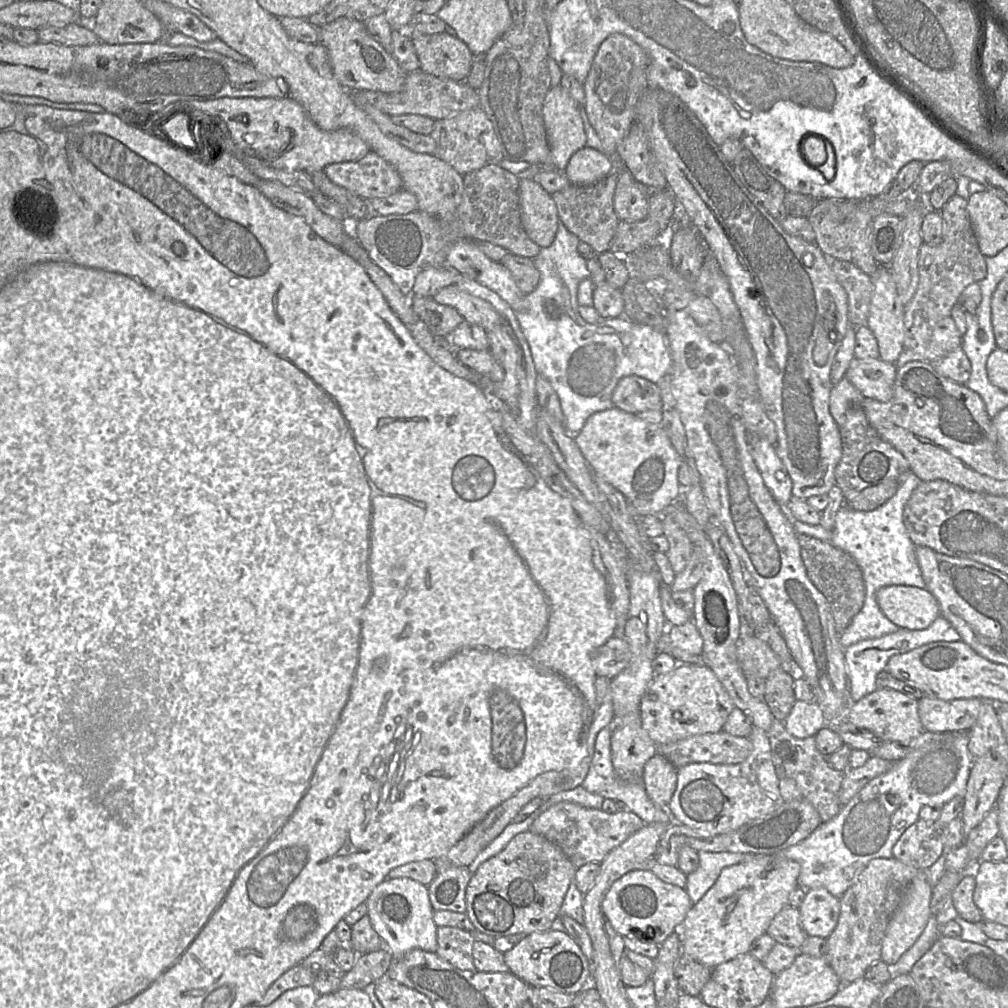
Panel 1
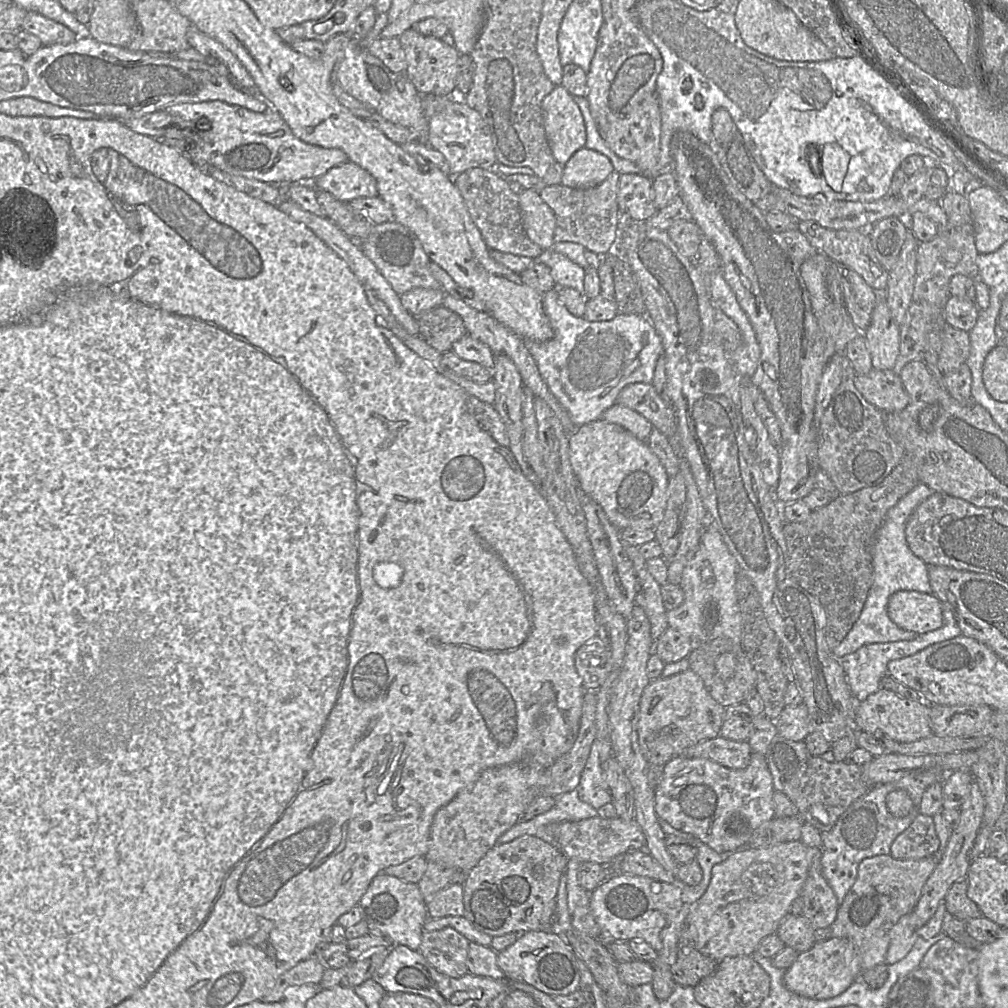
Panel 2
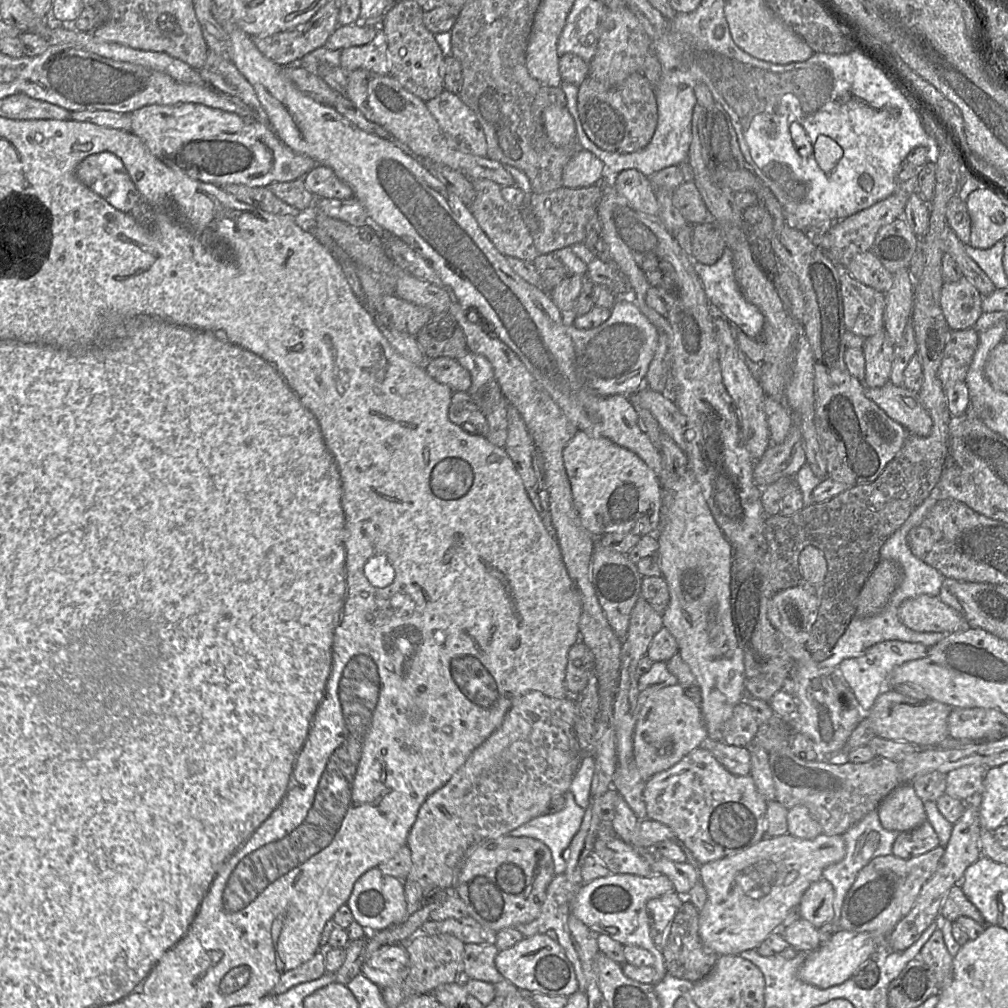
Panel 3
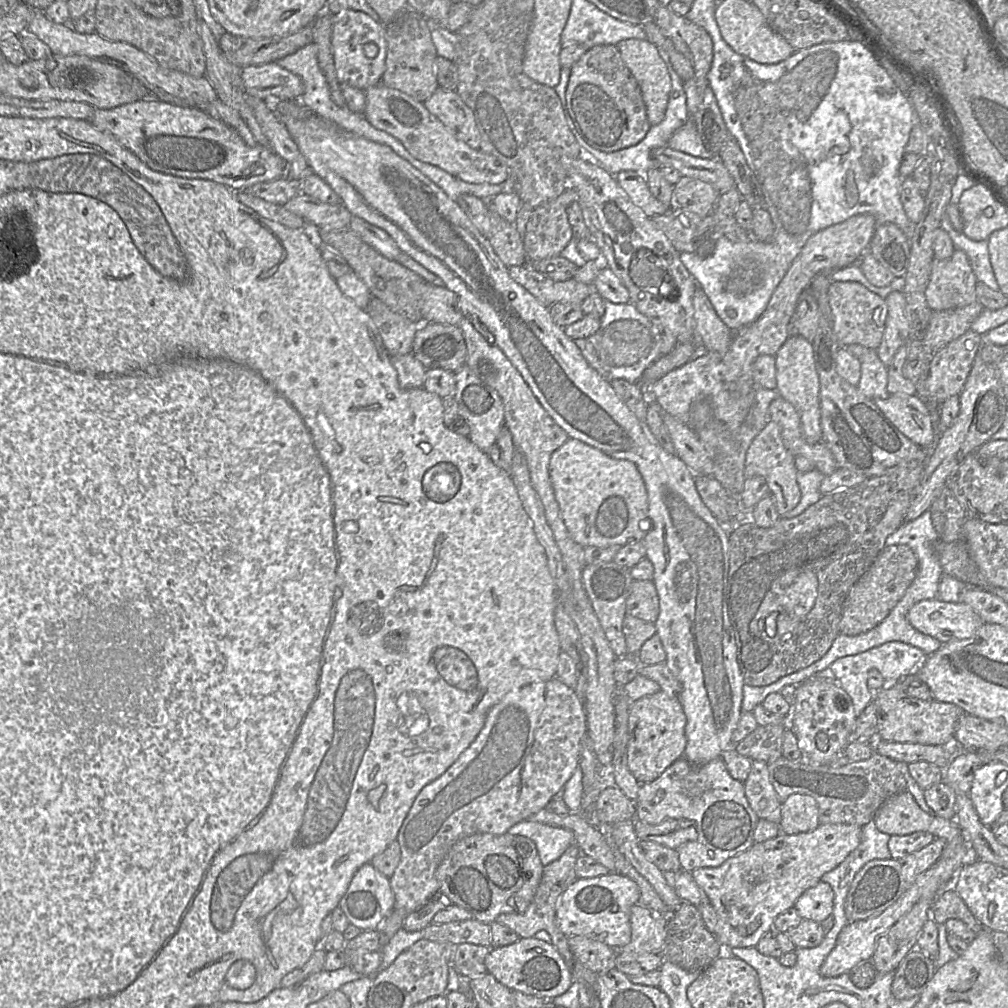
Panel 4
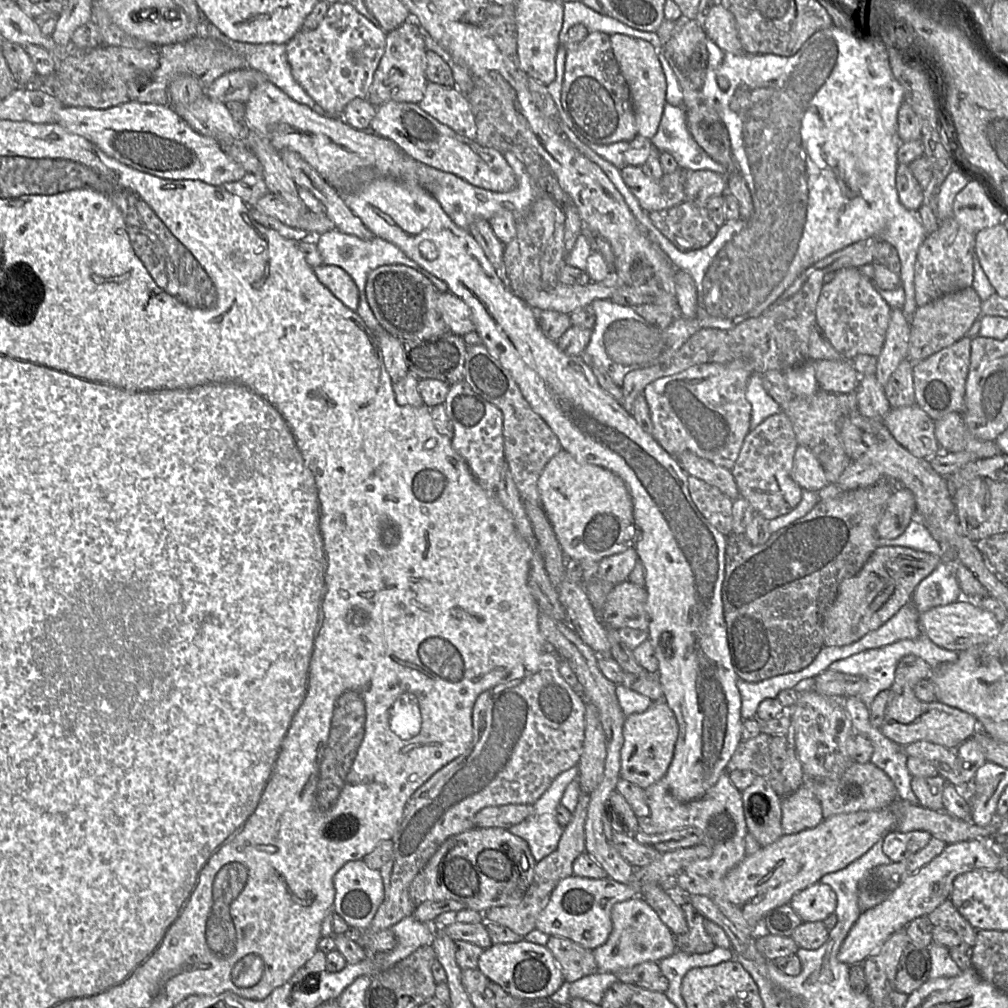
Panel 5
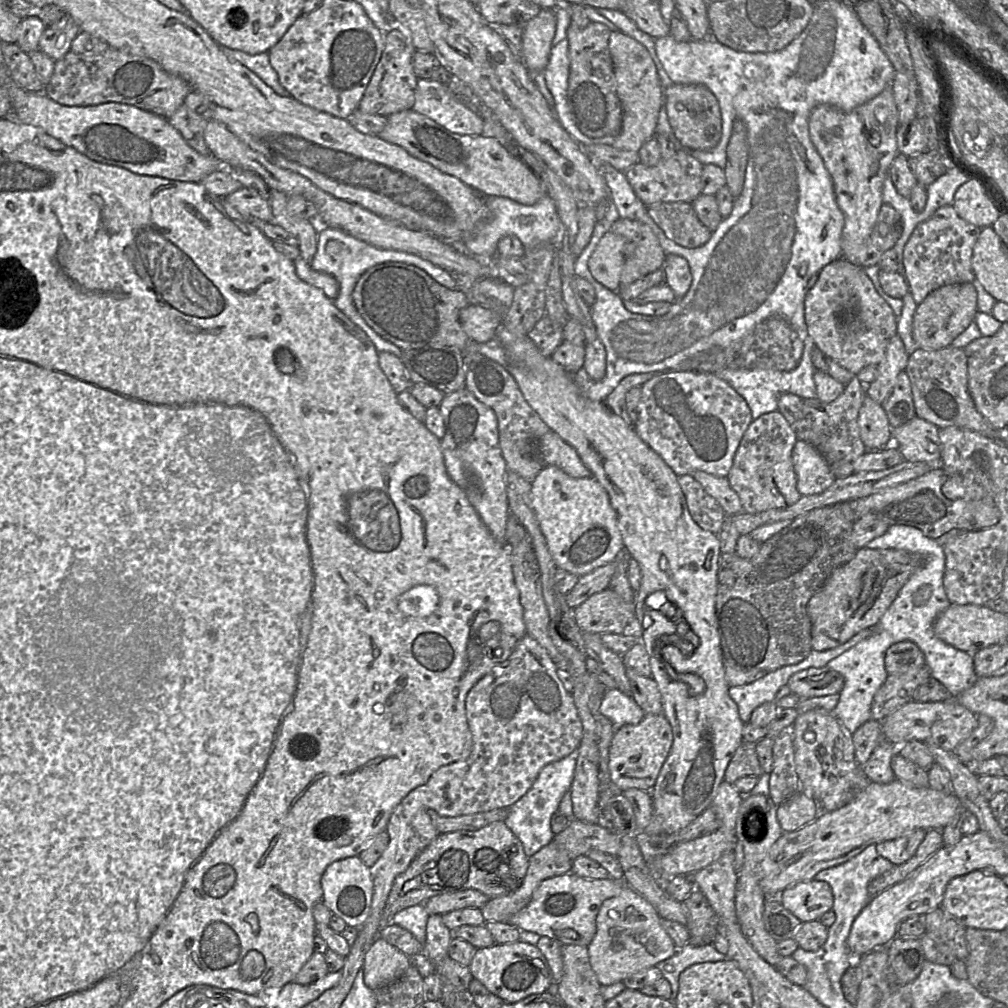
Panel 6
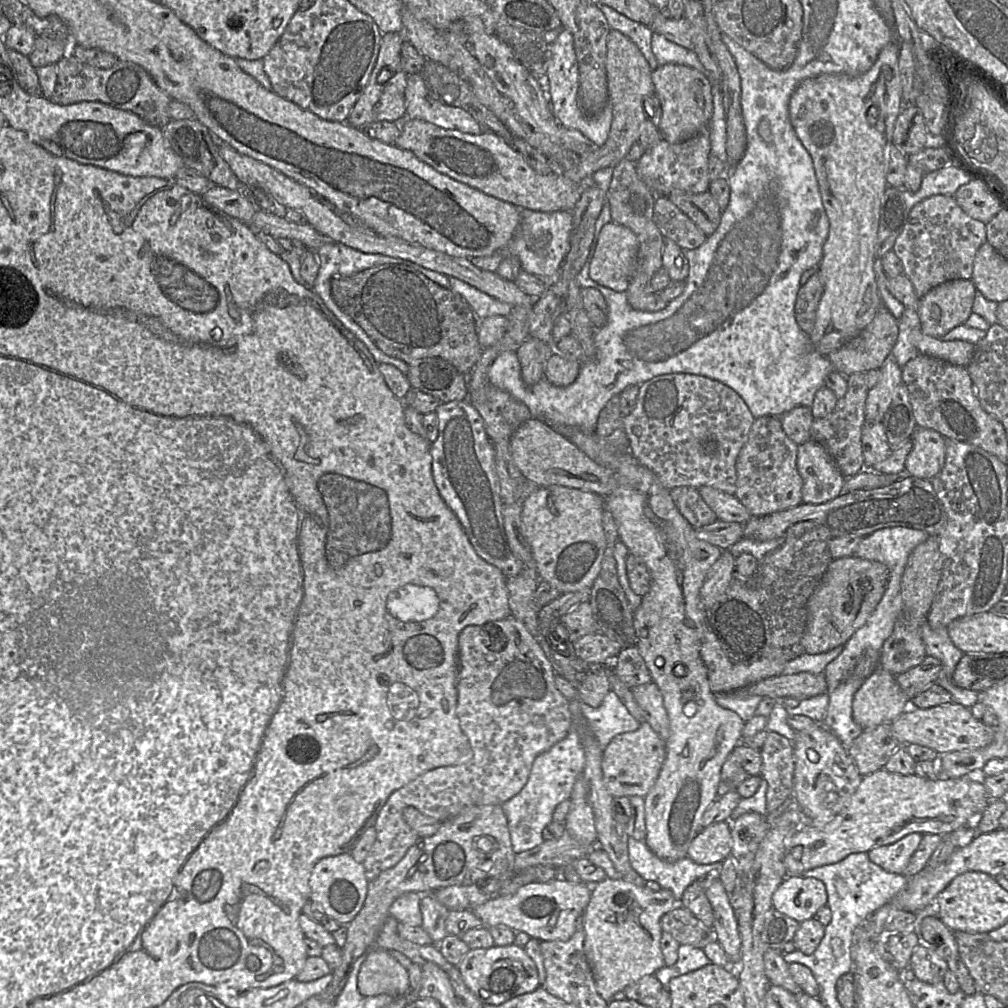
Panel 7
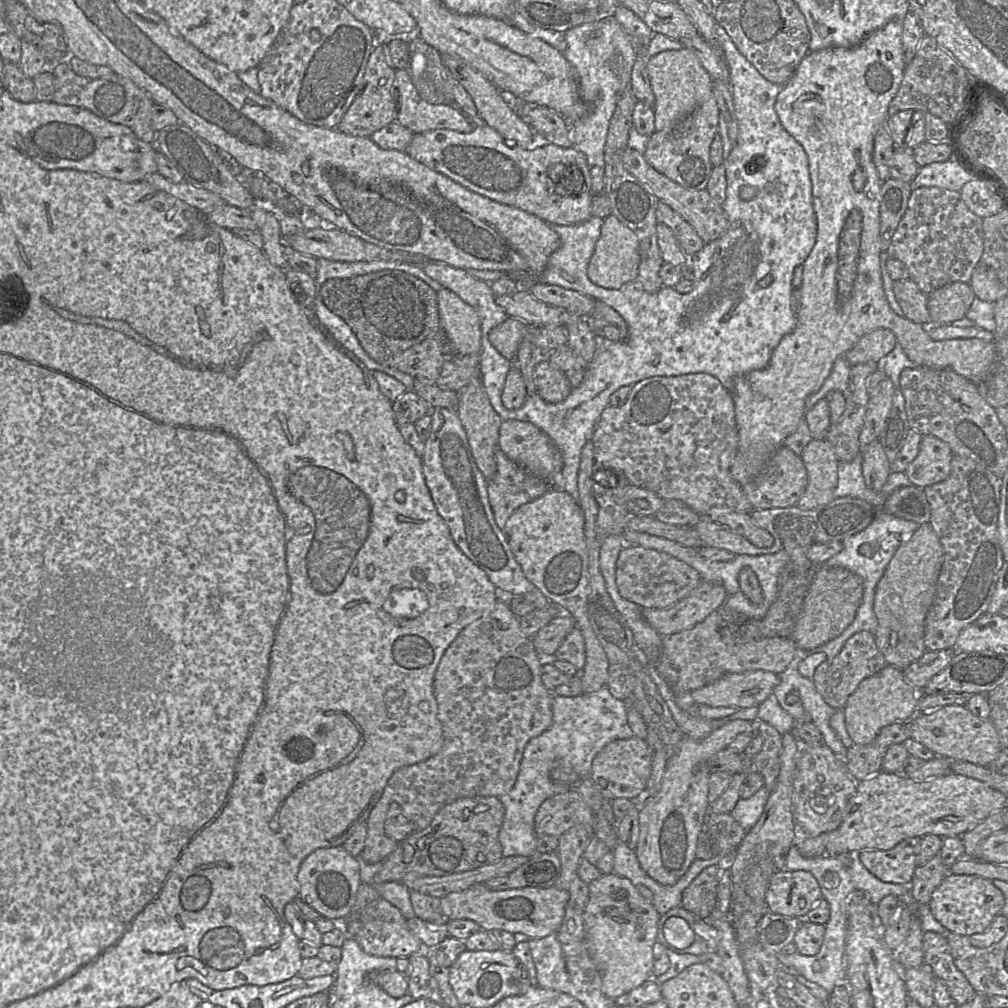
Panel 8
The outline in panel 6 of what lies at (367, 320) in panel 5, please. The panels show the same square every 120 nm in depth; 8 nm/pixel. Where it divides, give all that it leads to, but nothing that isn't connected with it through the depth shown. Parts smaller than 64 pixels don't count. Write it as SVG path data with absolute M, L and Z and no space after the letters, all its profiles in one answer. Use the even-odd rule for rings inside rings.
M320 226L318 237L317 237L317 250L316 253L310 263L312 269L323 272L329 275L332 275L339 283L339 294L335 300L333 300L334 305L343 312L355 325L357 325L359 328L361 328L365 334L369 337L369 339L373 342L375 348L379 352L390 352L397 357L401 358L402 356L402 350L395 346L394 344L386 341L381 336L379 336L361 317L359 312L357 311L353 300L352 300L352 293L355 288L355 285L357 281L359 280L360 276L369 268L384 263L384 262L403 262L406 264L411 264L413 266L416 266L420 269L422 269L424 272L426 272L431 278L433 278L436 282L441 284L442 286L449 288L449 289L455 289L456 283L452 277L452 275L432 264L429 261L424 260L423 258L403 252L403 251L397 251L397 250L385 250L385 249L379 249L377 247L374 247L364 241L355 239L354 237L348 235L347 233L331 227L326 226ZM329 241L338 241L343 244L343 249L335 254L330 255L326 251L326 244Z

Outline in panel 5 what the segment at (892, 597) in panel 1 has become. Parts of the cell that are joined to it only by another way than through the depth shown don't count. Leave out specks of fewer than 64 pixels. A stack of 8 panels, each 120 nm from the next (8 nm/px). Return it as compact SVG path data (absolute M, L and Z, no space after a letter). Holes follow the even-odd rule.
M960 598L948 605L934 607L919 614L921 632L937 646L960 652L994 638L1000 631L999 623L993 613L979 607L973 599Z

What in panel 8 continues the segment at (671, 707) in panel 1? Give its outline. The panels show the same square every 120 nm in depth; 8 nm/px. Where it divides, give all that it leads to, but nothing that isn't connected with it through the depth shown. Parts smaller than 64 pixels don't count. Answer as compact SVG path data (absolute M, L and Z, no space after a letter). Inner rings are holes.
M632 736L617 739L607 744L593 759L589 777L610 801L627 798L640 801L651 774L651 756L645 739Z

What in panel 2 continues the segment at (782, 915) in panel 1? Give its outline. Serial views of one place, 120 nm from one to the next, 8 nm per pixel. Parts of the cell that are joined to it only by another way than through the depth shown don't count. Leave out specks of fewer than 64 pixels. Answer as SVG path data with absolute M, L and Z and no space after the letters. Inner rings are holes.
M788 914L778 926L776 934L785 946L793 948L798 953L810 950L816 943L815 929L802 915Z

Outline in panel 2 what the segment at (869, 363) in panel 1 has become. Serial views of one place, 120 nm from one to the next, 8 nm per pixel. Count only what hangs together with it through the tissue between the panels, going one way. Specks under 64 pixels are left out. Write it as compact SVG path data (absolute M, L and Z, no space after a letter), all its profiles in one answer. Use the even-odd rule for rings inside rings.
M872 368L869 373L855 377L855 386L867 401L884 414L901 411L909 403L901 378L893 370Z

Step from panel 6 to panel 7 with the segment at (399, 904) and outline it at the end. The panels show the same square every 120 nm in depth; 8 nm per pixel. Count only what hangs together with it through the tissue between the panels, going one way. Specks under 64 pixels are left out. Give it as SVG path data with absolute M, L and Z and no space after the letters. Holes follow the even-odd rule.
M501 805L470 806L441 822L434 835L419 838L395 866L369 882L363 907L346 925L347 940L341 948L341 963L332 971L332 981L319 996L326 1001L335 1001L342 992L355 961L376 947L377 936L390 915L392 903L398 897L408 892L424 895L449 886L472 884L480 885L487 893L499 895L501 889L516 875L515 855L507 818Z

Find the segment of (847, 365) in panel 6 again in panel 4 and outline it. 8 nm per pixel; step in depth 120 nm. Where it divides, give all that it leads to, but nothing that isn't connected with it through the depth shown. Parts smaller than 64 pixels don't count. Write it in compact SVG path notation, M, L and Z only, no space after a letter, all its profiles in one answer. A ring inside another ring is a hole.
M832 281L828 288L829 305L833 317L833 333L841 345L860 344L877 350L886 327L886 300L859 282Z

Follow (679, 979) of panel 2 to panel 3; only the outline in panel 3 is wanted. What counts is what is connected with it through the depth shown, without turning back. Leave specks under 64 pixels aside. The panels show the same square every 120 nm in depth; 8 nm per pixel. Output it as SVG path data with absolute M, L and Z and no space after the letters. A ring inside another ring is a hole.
M684 900L674 916L661 951L667 973L692 983L704 979L714 968L719 957L703 944L699 935L699 911L689 900Z

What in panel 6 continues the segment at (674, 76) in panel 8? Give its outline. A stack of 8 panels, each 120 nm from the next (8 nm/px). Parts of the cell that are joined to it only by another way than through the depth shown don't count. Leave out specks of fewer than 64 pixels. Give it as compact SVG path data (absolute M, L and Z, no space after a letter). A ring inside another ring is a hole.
M675 84L664 89L664 103L669 124L683 147L692 150L714 148L722 133L721 115L717 99L702 84Z

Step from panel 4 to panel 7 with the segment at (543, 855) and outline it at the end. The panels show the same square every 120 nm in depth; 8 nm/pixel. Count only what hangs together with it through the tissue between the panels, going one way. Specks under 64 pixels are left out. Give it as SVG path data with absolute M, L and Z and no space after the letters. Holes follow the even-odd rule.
M574 728L565 738L535 758L525 786L501 805L507 818L512 848L516 854L544 842L542 837L544 828L552 821L556 806L570 798L575 781L582 774L584 767L584 749Z

